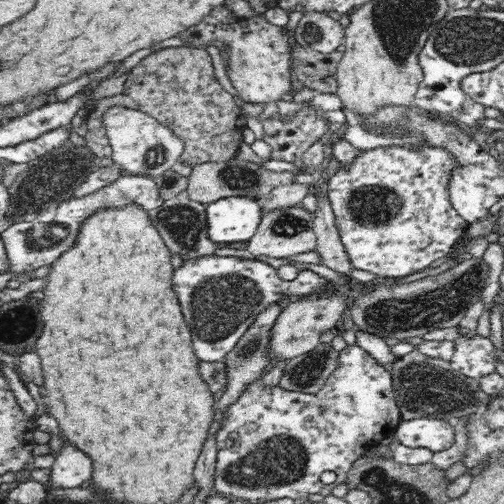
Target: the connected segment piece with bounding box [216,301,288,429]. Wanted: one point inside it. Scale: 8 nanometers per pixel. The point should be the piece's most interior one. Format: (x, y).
(245, 363)

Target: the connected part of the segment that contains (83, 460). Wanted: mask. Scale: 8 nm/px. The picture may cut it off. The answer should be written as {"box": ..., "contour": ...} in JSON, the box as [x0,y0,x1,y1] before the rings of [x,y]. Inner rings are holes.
{"box":[43,446,92,492],"contour":[[[66,446],[62,452],[55,457],[55,461],[48,475],[48,484],[43,485],[47,492],[58,490],[58,488],[76,488],[86,486],[86,480],[90,478],[92,466],[82,452],[72,450],[72,446]]]}

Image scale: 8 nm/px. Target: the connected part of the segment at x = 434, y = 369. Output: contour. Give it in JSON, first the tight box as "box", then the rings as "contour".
{"box":[390,348,494,421],"contour":[[[416,348],[406,354],[406,356],[400,357],[400,360],[390,368],[390,373],[394,387],[394,395],[396,396],[395,400],[402,419],[412,420],[416,417],[428,417],[456,421],[461,416],[483,411],[494,400],[494,397],[488,397],[488,395],[478,389],[477,379],[462,376],[450,366],[449,361],[430,358],[418,352]]]}

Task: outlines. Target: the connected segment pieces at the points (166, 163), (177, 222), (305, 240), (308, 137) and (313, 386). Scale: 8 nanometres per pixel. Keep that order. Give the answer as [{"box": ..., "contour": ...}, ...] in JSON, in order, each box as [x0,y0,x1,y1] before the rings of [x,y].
[{"box":[103,106,183,178],"contour":[[[111,106],[103,112],[105,134],[109,138],[111,149],[110,161],[117,164],[123,172],[132,176],[154,178],[170,170],[183,151],[182,141],[162,126],[155,118],[138,110],[122,106]]]},{"box":[147,191,216,260],"contour":[[[180,191],[176,196],[162,201],[160,206],[152,210],[147,210],[147,217],[150,219],[151,225],[158,231],[158,234],[162,237],[164,244],[169,250],[181,256],[180,260],[198,258],[198,256],[216,256],[212,252],[216,244],[214,244],[214,241],[210,241],[210,235],[208,235],[205,205],[190,200],[187,191]]]},{"box":[246,206,317,258],"contour":[[[286,206],[263,214],[260,224],[246,243],[246,252],[253,257],[288,258],[315,250],[317,236],[313,229],[313,213],[302,206]]]},{"box":[261,99,331,162],"contour":[[[312,99],[302,100],[301,107],[290,114],[285,114],[285,118],[280,117],[280,114],[270,115],[261,120],[261,123],[264,130],[263,140],[272,148],[272,159],[282,160],[282,162],[299,160],[314,142],[318,142],[320,138],[327,139],[331,124],[326,119],[324,109],[312,105]]]},{"box":[278,345,337,394],"contour":[[[318,345],[306,354],[287,361],[278,385],[285,390],[316,394],[337,365],[337,352],[330,345]]]}]

